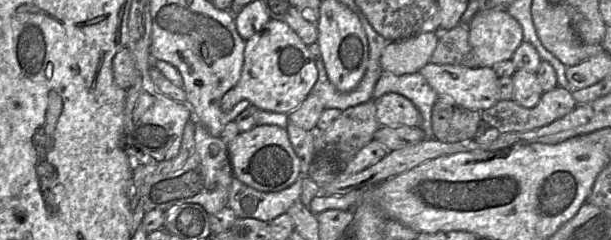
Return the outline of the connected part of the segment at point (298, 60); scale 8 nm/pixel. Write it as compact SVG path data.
M269 20L258 33L246 40L240 80L222 98L221 109L228 113L240 101L248 100L259 110L289 114L311 93L317 78L315 61L307 46L286 23Z

